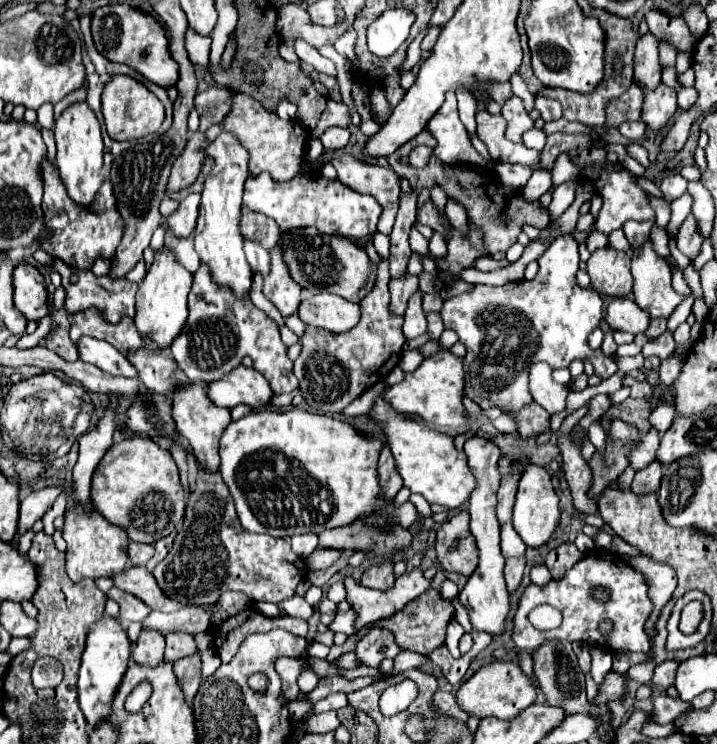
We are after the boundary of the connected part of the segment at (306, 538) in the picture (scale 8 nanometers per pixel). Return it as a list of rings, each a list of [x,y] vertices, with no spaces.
[[[304,534],[304,536],[292,536],[292,550],[300,556],[306,558],[310,556],[318,546],[318,536],[316,534]]]

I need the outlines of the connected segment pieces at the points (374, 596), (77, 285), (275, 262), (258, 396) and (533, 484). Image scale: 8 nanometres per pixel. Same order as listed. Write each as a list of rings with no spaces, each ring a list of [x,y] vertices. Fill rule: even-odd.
[[[416,566],[412,572],[404,572],[402,576],[398,576],[394,588],[386,592],[364,588],[352,578],[346,578],[346,600],[356,614],[356,634],[360,634],[362,626],[366,626],[368,622],[392,616],[394,612],[402,610],[410,600],[424,594],[431,587],[431,583],[432,579],[422,576],[420,566]]]
[[[62,260],[52,262],[52,270],[58,270],[62,276],[62,286],[66,290],[66,312],[82,312],[88,308],[96,308],[106,322],[120,322],[120,318],[134,318],[136,316],[136,290],[138,284],[126,278],[110,278],[110,276],[94,276],[90,270],[74,270]]]
[[[276,244],[268,254],[270,272],[264,276],[264,294],[274,302],[282,316],[296,314],[300,306],[300,286],[288,278],[288,266],[284,266],[284,260],[280,258],[280,244]]]
[[[238,366],[222,380],[208,384],[208,396],[222,408],[246,404],[252,410],[258,410],[266,406],[274,394],[268,380],[264,380],[264,376],[260,376],[254,368]]]
[[[536,464],[528,466],[518,484],[514,516],[512,516],[514,530],[518,532],[518,536],[524,540],[524,544],[528,548],[540,548],[540,546],[548,544],[548,540],[554,536],[554,532],[558,528],[558,520],[560,520],[558,502],[560,502],[560,498],[556,496],[550,474],[542,466],[536,466]]]

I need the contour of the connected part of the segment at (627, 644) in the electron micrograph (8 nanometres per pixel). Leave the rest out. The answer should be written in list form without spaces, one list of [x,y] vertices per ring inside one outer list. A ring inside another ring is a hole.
[[[594,550],[590,552],[584,560],[580,560],[572,570],[566,572],[566,576],[562,580],[552,580],[546,586],[536,586],[530,584],[524,592],[524,596],[520,598],[520,606],[518,612],[514,616],[514,642],[518,648],[524,650],[534,650],[534,646],[538,648],[544,640],[580,640],[586,644],[594,644],[594,646],[606,646],[610,650],[630,650],[630,652],[648,652],[650,642],[646,640],[646,632],[644,632],[644,622],[648,620],[652,612],[652,600],[648,598],[648,584],[646,578],[636,572],[632,566],[628,566],[616,552],[610,550]],[[594,586],[606,586],[610,588],[612,596],[610,602],[606,604],[598,604],[596,600],[592,600],[590,590]],[[540,604],[550,604],[554,608],[558,608],[562,612],[562,624],[556,630],[536,630],[530,620],[528,614],[532,608],[540,606]],[[610,620],[614,624],[610,634],[600,634],[598,626],[600,622]]]

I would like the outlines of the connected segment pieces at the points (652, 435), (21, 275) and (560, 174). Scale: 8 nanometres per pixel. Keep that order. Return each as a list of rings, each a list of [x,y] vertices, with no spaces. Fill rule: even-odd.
[[[652,428],[652,430],[642,438],[642,442],[636,442],[636,448],[634,448],[632,456],[630,456],[630,466],[632,466],[634,470],[642,470],[644,466],[648,466],[648,464],[656,458],[658,444],[660,444],[658,430]]]
[[[20,262],[14,270],[14,304],[26,320],[38,322],[48,314],[48,292],[44,278],[32,264]]]
[[[562,154],[562,156],[556,160],[556,166],[554,166],[554,170],[552,170],[554,190],[558,187],[558,184],[562,184],[564,180],[570,180],[570,178],[572,178],[570,172],[574,172],[574,178],[578,178],[578,174],[580,174],[580,170],[570,162],[570,158],[568,158],[566,154]]]

